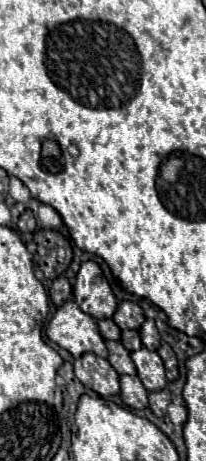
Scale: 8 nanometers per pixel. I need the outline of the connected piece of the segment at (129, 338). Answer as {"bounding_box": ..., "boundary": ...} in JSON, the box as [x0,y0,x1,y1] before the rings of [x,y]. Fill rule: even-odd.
{"bounding_box":[120,331,142,351],"boundary":[[[124,331],[120,341],[122,341],[122,345],[124,345],[128,351],[134,351],[136,345],[142,345],[142,343],[140,343],[140,337],[138,337],[138,331]]]}

